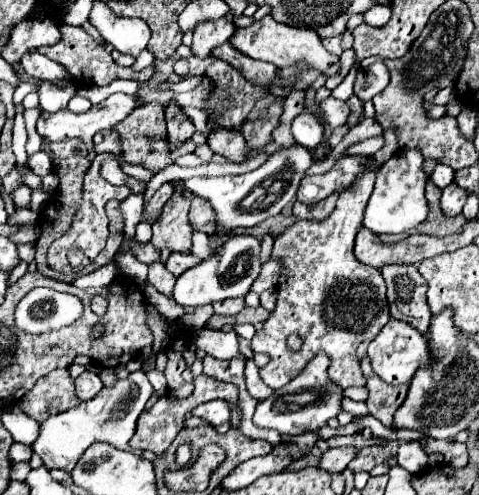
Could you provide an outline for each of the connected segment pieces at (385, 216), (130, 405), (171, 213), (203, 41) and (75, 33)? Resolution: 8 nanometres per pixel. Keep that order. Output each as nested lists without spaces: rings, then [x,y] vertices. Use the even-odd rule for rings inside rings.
[[[405,150],[395,152],[377,172],[375,190],[365,208],[363,226],[373,230],[375,234],[401,234],[409,232],[429,216],[429,204],[425,198],[425,182],[427,174],[423,172],[423,154],[421,150]]]
[[[143,370],[131,372],[125,380],[119,380],[113,388],[103,388],[95,398],[81,402],[79,406],[55,414],[41,424],[39,438],[33,442],[33,450],[43,458],[45,468],[61,468],[71,472],[81,458],[81,454],[93,442],[107,442],[119,450],[131,450],[129,438],[135,432],[135,422],[145,408],[145,402],[151,398],[153,386]]]
[[[179,196],[173,206],[163,208],[159,220],[153,224],[153,238],[151,246],[157,250],[171,250],[171,252],[189,252],[191,250],[191,226],[187,220],[189,200]]]
[[[225,18],[213,20],[213,22],[199,22],[193,32],[193,56],[207,58],[207,54],[213,52],[213,48],[227,42],[235,32],[235,24],[227,22]]]
[[[61,24],[61,42],[59,44],[53,44],[53,46],[45,46],[45,48],[39,48],[41,54],[45,54],[47,58],[63,64],[71,74],[73,78],[79,82],[79,84],[95,84],[95,86],[107,86],[111,84],[115,78],[133,78],[133,80],[149,80],[153,76],[153,68],[145,68],[141,72],[133,72],[131,68],[121,68],[113,62],[111,58],[111,46],[109,44],[103,44],[99,46],[83,28],[73,28],[73,26],[67,26],[67,24]]]

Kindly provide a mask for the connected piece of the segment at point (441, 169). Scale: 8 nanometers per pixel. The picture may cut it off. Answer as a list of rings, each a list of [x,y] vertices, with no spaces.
[[[439,164],[439,166],[435,168],[435,172],[431,174],[431,180],[433,180],[435,186],[439,186],[439,188],[449,186],[449,184],[453,182],[453,178],[455,178],[455,170],[453,170],[451,166],[443,166],[443,164]]]

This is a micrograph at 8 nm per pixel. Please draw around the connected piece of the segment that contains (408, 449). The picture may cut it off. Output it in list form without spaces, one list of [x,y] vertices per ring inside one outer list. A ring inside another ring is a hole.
[[[405,442],[397,450],[397,464],[407,472],[417,474],[427,466],[427,454],[419,442]]]

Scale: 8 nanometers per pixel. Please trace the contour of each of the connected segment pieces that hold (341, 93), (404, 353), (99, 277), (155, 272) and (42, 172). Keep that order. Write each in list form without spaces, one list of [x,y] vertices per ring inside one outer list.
[[[355,64],[352,65],[348,75],[345,77],[342,83],[338,86],[338,88],[335,88],[332,91],[333,97],[342,101],[346,101],[348,98],[351,97],[351,95],[353,95],[354,81],[359,68],[360,67],[356,66]]]
[[[389,320],[383,326],[383,330],[377,334],[377,338],[369,344],[369,358],[371,358],[373,372],[387,384],[393,384],[393,386],[409,384],[413,374],[421,366],[429,366],[429,362],[433,362],[429,354],[429,334],[421,334],[407,322]]]
[[[114,262],[109,263],[96,271],[75,279],[72,284],[78,288],[103,287],[109,285],[118,276]]]
[[[153,262],[149,264],[149,278],[147,278],[161,294],[165,294],[167,298],[173,296],[173,286],[175,286],[175,276],[171,272],[165,270],[165,266],[161,262]]]
[[[41,150],[28,157],[28,165],[41,178],[51,173],[53,168],[50,157]]]

